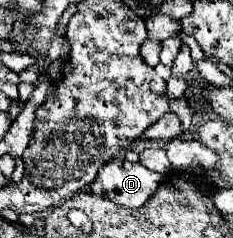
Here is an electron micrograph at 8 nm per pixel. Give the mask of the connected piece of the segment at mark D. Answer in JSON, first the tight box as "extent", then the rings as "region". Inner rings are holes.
{"extent":[86,159,164,209],"region":[[[110,159],[86,189],[94,195],[108,197],[114,203],[136,209],[156,195],[162,179],[164,177],[160,173],[150,171],[140,161],[130,163],[126,159]]]}

